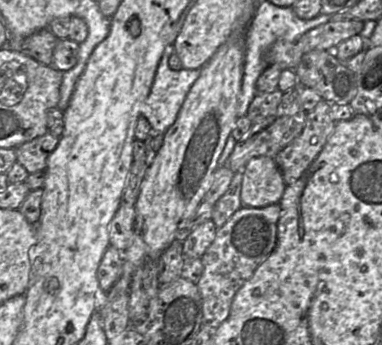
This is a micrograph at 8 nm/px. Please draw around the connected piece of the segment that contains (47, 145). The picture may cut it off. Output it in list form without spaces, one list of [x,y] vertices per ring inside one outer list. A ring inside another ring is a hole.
[[[49,131],[43,136],[34,138],[18,146],[16,150],[17,162],[20,163],[29,174],[37,171],[45,171],[47,159],[55,150],[60,138]]]

